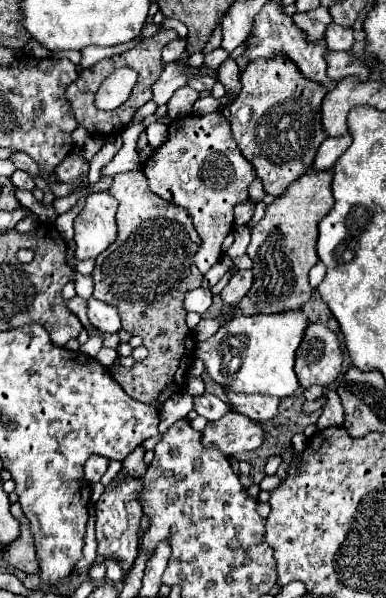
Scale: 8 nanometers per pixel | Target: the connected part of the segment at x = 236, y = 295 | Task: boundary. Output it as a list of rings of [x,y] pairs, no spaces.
[[[250,269],[238,271],[238,273],[230,279],[230,283],[222,289],[220,297],[222,297],[222,301],[224,301],[226,305],[232,305],[232,303],[236,303],[242,295],[246,295],[246,291],[250,289],[250,285],[252,285],[252,271],[250,271]]]

